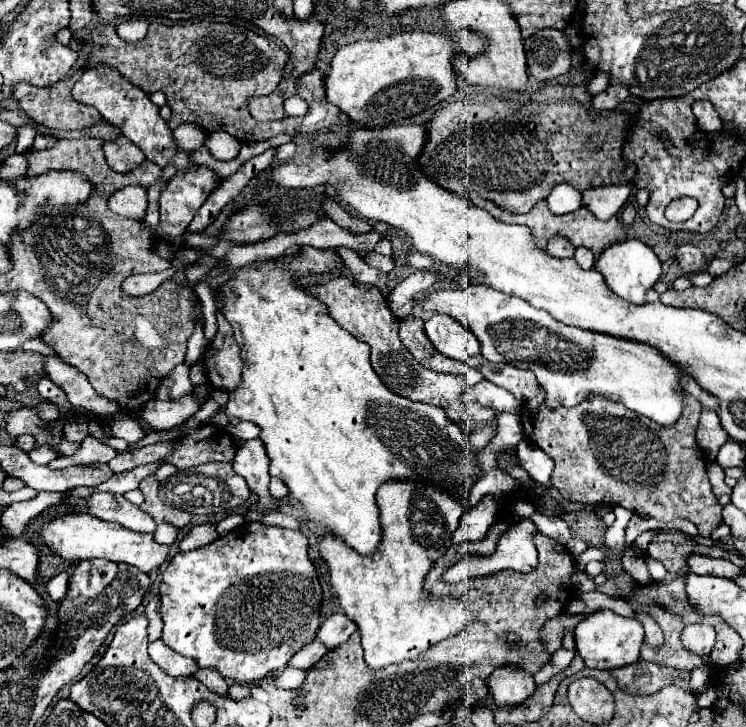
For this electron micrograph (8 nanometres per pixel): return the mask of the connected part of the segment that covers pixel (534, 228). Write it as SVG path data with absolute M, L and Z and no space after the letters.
M477 192L471 194L471 202L477 204L479 208L487 210L495 220L499 220L499 222L503 222L503 224L523 224L523 226L527 226L527 228L531 230L533 244L535 244L537 248L547 248L547 242L549 242L549 238L553 238L553 236L565 236L575 248L577 248L577 246L585 246L585 248L589 248L595 256L599 256L599 254L601 254L605 248L609 248L611 244L627 240L627 236L625 236L625 232L623 232L623 228L621 228L621 222L617 220L617 216L609 218L607 222L603 222L603 220L597 220L587 208L579 208L579 210L575 210L575 212L569 212L569 214L563 214L563 216L555 216L555 214L549 212L547 202L545 202L545 200L539 200L527 214L513 214L513 212L507 212L507 210L499 208L499 206L493 204L491 200L481 198Z

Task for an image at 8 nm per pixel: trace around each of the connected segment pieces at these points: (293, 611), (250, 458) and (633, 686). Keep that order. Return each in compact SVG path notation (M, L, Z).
M243 522L239 528L231 530L229 534L217 538L215 542L189 550L189 552L177 552L173 556L173 560L169 562L167 570L163 572L161 578L161 618L165 622L163 626L163 636L161 640L171 646L175 652L193 658L201 668L215 668L225 680L229 682L237 682L237 684L251 684L251 682L259 682L261 676L267 676L269 672L279 672L287 666L287 662L291 660L291 656L307 642L311 642L317 636L317 628L321 624L319 620L319 608L321 608L321 586L315 574L315 566L307 556L307 536L303 532L297 530L287 530L287 528L277 528L277 526L265 526L261 522Z
M259 438L247 440L239 446L237 456L233 460L233 472L243 476L249 484L249 488L259 496L259 510L271 510L273 500L269 496L269 458L265 452L265 446Z
M639 660L637 664L629 664L625 668L613 668L609 674L627 694L653 694L679 678L677 670L663 668L645 660Z

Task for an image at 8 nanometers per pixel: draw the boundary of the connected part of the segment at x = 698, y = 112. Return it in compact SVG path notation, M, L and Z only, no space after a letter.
M695 100L691 110L693 110L701 130L717 132L721 128L721 118L717 116L717 112L715 112L715 108L713 108L713 104L709 100Z

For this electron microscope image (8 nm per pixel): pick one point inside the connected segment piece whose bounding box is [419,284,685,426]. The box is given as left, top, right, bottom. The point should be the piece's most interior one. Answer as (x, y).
(570, 363)

